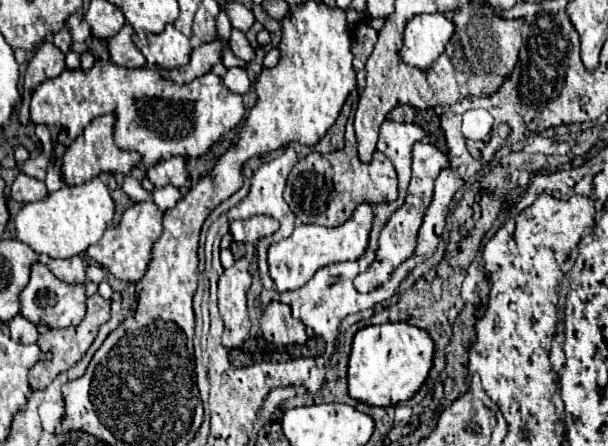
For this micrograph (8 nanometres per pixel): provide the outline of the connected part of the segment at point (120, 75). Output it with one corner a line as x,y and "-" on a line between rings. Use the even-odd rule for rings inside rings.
97,60
89,72
63,70
57,78
41,82
31,98
31,122
65,128
71,140
81,136
93,116
109,112
117,116
115,144
123,150
139,152
143,158
141,166
149,168
171,156
197,158
205,154
213,142
239,124
245,108
241,96
229,92
221,76
211,72
177,86
163,80
157,68
129,70
103,60

